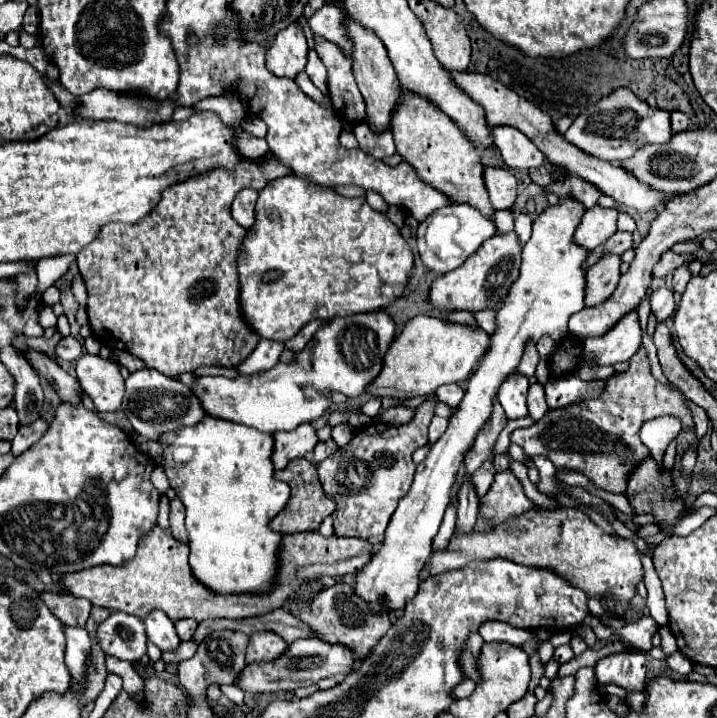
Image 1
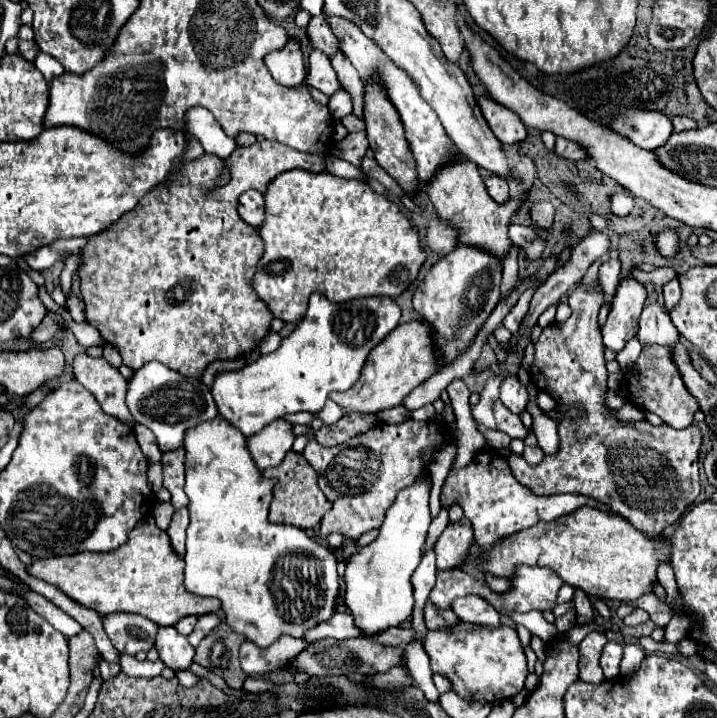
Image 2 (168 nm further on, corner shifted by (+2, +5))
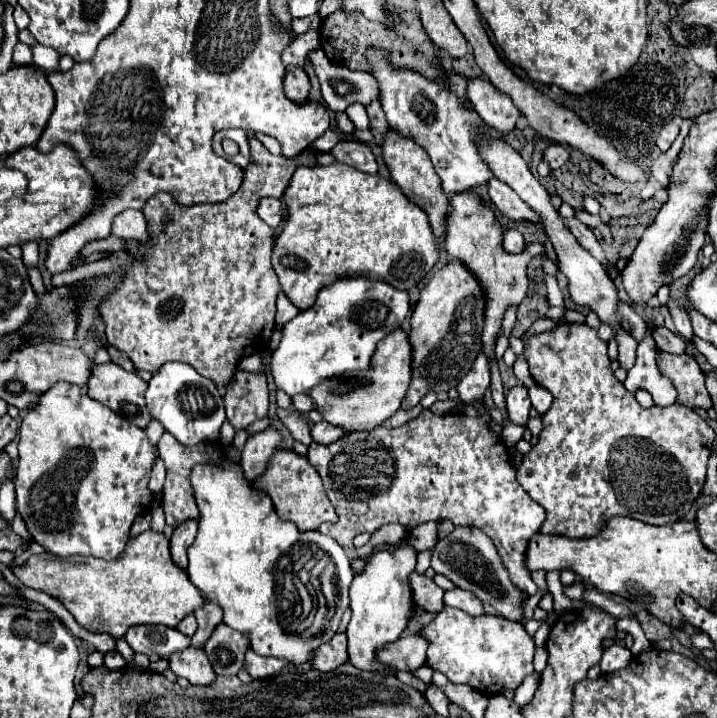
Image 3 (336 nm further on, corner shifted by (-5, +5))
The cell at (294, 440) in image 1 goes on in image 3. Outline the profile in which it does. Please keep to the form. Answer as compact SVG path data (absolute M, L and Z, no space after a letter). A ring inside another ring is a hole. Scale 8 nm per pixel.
M267 428L263 432L255 432L249 436L243 452L241 452L241 466L247 480L255 480L267 470L269 458L281 448L283 436L277 428Z

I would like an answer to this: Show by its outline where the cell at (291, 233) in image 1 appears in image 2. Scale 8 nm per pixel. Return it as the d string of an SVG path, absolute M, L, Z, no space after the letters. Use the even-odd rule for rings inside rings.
M290 170L290 172L284 172L280 176L276 176L266 194L266 224L260 226L260 236L264 240L264 256L260 258L258 262L258 272L256 272L256 278L254 278L254 288L258 292L258 296L268 304L268 308L272 310L274 318L280 318L284 322L298 322L304 314L306 314L306 306L308 306L308 298L312 292L322 292L328 300L332 302L346 302L346 300L352 300L352 298L364 298L364 296L390 296L390 298L396 298L400 296L418 276L418 270L420 266L424 264L426 260L426 252L422 250L420 246L420 238L418 238L418 230L410 224L410 220L406 218L406 214L402 214L400 206L392 200L388 200L386 196L374 192L366 182L362 180L346 180L346 178L340 178L340 176L334 176L334 174L328 174L328 172L320 172L320 174L314 174L314 172L308 172L308 170Z

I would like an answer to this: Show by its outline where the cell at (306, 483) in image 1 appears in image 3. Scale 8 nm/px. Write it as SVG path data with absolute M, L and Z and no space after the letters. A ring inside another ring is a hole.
M279 450L271 458L267 472L263 476L259 476L253 482L253 486L259 490L265 490L271 496L279 518L295 522L301 532L317 530L323 522L337 520L335 508L331 506L331 502L323 490L323 482L319 478L319 472L311 466L307 456L299 456L295 450Z

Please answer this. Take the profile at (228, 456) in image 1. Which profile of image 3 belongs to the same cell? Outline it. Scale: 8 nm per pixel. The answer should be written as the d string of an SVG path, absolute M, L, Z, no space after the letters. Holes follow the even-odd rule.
M223 456L219 464L209 462L195 466L191 472L191 486L201 514L195 542L187 550L189 580L205 594L205 598L211 598L223 608L223 622L227 626L249 636L251 648L257 654L287 658L293 664L307 662L309 654L317 646L335 636L339 620L349 606L349 586L353 572L345 550L333 538L323 536L317 530L307 532L307 544L303 544L303 532L299 532L293 522L285 522L275 514L271 498L263 490L257 490L253 482L247 482L247 478L243 478L243 470L239 470L239 462L231 460L229 456ZM301 566L315 566L315 572L309 574L309 582L317 594L317 608L313 618L307 618L307 604L295 586L295 578Z

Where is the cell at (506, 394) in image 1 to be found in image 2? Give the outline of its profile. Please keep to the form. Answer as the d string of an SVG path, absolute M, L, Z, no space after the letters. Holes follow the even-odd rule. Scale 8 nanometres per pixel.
M508 376L508 378L504 378L504 382L500 386L500 400L510 412L522 414L526 410L526 404L528 404L528 392L518 382L516 376Z

